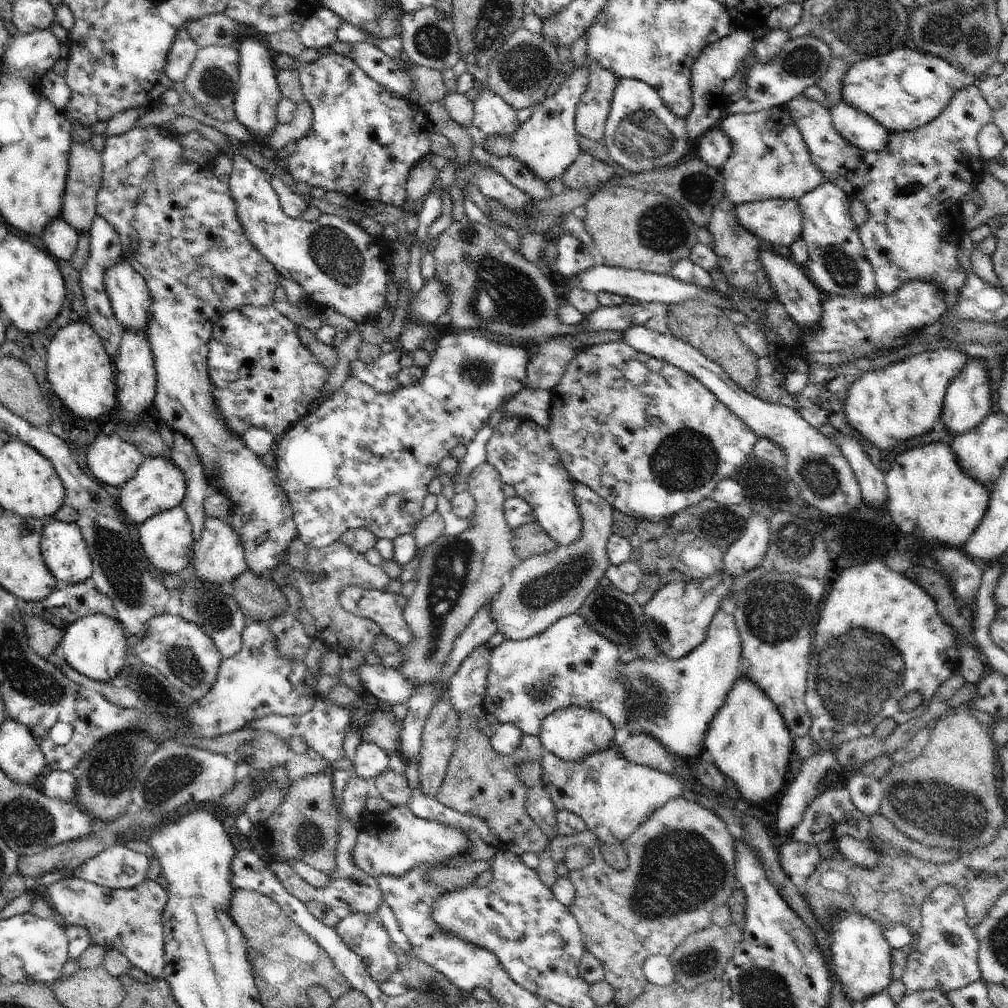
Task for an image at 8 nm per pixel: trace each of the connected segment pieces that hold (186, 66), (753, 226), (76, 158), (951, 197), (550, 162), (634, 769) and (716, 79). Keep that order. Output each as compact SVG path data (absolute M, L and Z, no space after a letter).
M182 26L175 36L167 58L165 66L166 76L174 83L184 81L194 62L194 58L196 58L198 49L198 44L190 38L186 28Z
M766 199L736 206L738 222L761 241L792 246L802 236L798 200Z
M72 143L69 156L69 169L66 179L66 192L62 204L62 217L78 234L90 232L96 214L96 195L100 192L103 160L101 153L92 148L92 144Z
M977 83L958 90L940 116L928 124L908 132L890 132L889 143L882 152L866 152L848 143L835 130L830 111L822 103L806 98L804 93L791 100L786 107L794 124L802 132L812 164L826 176L826 180L841 188L852 202L862 202L868 209L869 217L858 229L865 256L874 268L878 294L890 296L902 284L920 280L932 282L944 292L946 304L956 306L960 290L966 284L966 270L958 260L958 248L966 232L966 216L962 213L963 198L986 173L985 159L978 148L977 136L994 116Z
M588 67L575 68L574 72L562 82L556 94L550 98L545 96L532 111L530 119L520 124L512 136L496 136L496 134L488 136L484 140L486 152L500 158L508 158L508 156L518 158L526 170L530 170L534 176L538 176L546 184L561 178L582 153L578 142L579 134L575 129L575 114L580 96L586 92L588 86Z
M612 744L604 752L594 752L582 762L565 761L550 752L544 752L540 758L540 766L542 766L543 776L541 784L547 788L557 810L568 810L580 816L601 845L622 845L656 810L660 810L669 800L683 796L686 790L685 784L676 774L664 774L654 768L628 762L620 754L620 747L616 744Z
M734 29L726 38L720 39L718 42L708 44L700 56L696 59L691 70L691 99L692 108L690 114L685 117L674 116L666 104L662 102L662 98L654 88L648 86L645 82L632 79L620 78L614 90L611 102L610 112L605 124L605 133L602 142L606 145L609 152L609 162L622 166L626 170L634 174L642 172L652 172L656 169L664 169L678 164L681 160L689 157L695 149L699 138L718 126L722 120L722 113L727 113L730 107L728 96L722 92L724 81L732 78L738 65L745 57L751 57L751 51L754 45L753 30L743 31Z

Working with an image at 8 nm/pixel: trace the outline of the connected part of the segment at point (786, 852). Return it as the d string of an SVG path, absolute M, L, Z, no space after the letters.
M790 841L779 851L780 866L784 874L797 882L807 879L822 860L817 845Z

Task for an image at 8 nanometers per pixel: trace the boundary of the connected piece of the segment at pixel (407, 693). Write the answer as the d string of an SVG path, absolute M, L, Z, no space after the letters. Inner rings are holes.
M362 664L358 668L360 684L365 692L374 694L382 702L390 702L392 705L407 703L415 693L410 680L402 676L400 670L394 667Z

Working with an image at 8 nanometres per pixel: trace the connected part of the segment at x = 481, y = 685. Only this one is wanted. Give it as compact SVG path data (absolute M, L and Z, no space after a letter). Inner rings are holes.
M488 644L476 646L453 674L449 684L450 702L456 712L485 705L491 654Z

